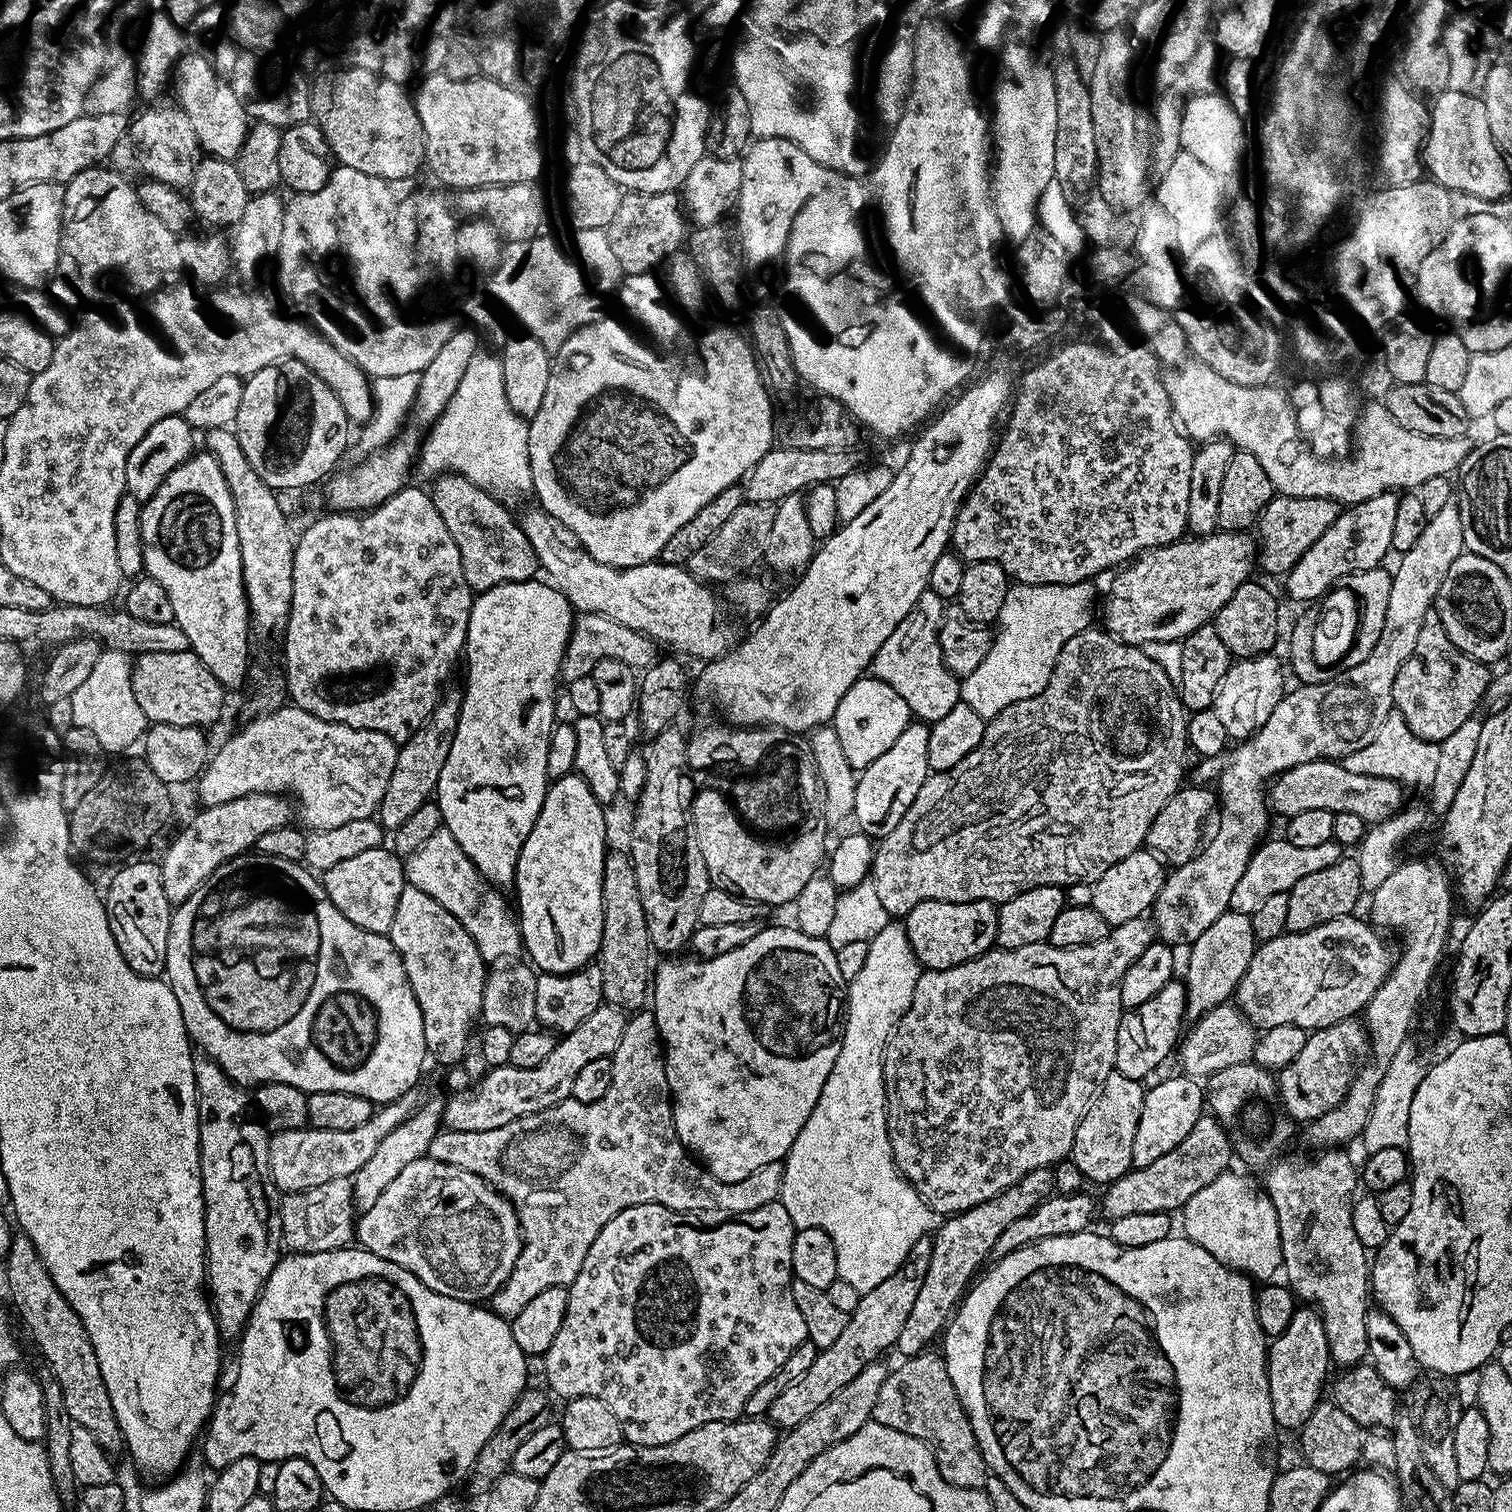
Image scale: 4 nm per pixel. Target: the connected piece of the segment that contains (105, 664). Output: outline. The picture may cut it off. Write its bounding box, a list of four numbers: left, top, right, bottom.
[70,649,148,755]

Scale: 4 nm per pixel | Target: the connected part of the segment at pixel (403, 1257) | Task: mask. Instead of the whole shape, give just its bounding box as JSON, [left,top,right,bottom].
[356,1158,522,1302]

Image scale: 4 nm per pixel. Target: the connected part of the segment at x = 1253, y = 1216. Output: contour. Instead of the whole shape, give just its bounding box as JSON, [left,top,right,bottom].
[1181,1170,1281,1282]

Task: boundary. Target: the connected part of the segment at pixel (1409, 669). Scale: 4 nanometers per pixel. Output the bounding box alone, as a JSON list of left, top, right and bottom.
[1392,610,1493,742]

